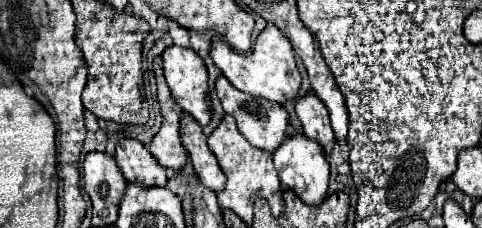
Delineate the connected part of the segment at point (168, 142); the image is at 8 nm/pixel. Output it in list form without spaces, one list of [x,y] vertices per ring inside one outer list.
[[[160,56],[154,58],[154,74],[156,74],[156,86],[158,86],[158,104],[162,112],[162,126],[154,140],[150,142],[150,154],[164,166],[172,170],[180,170],[186,164],[186,150],[180,142],[178,126],[180,126],[180,114],[182,108],[172,98],[168,84],[162,74],[162,60]]]

